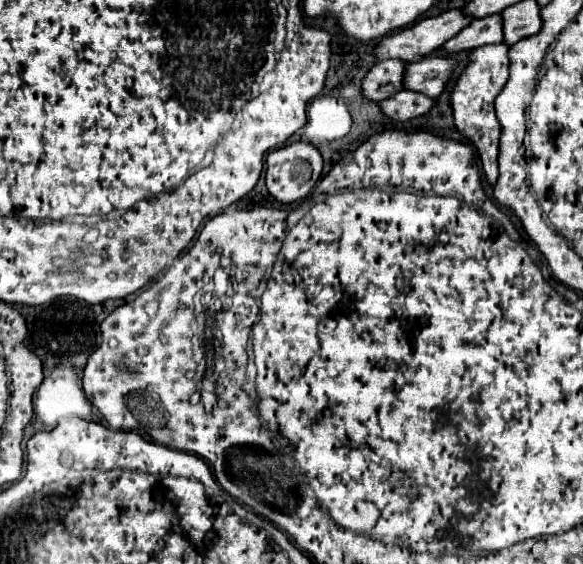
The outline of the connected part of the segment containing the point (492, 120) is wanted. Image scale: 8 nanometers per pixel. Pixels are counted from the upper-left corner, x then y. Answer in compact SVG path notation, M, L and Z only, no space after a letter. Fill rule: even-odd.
M506 43L474 49L468 67L460 73L450 97L454 109L454 125L466 139L470 139L476 145L480 153L482 169L490 185L494 185L498 179L498 151L500 151L500 135L502 135L502 125L494 115L494 99L498 97L498 91L502 91L502 83L508 81L508 71L510 71L508 49L510 45Z

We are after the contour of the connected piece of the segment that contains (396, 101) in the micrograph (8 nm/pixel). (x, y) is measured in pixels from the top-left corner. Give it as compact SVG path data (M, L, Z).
M400 91L394 97L380 103L384 115L394 121L410 121L414 117L426 115L432 107L436 107L438 99L426 99L426 95L418 95L418 91Z

